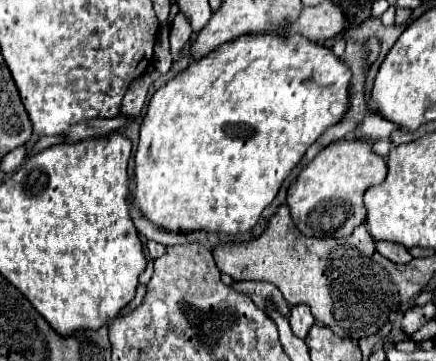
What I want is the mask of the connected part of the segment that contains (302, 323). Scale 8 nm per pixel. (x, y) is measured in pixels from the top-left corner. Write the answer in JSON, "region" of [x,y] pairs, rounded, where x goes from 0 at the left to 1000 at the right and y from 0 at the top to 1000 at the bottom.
{"region":[[[681,842],[667,853],[667,870],[663,870],[663,898],[667,898],[667,914],[686,931],[686,936],[700,936],[709,909],[722,898],[722,881],[709,859],[704,842]]]}

